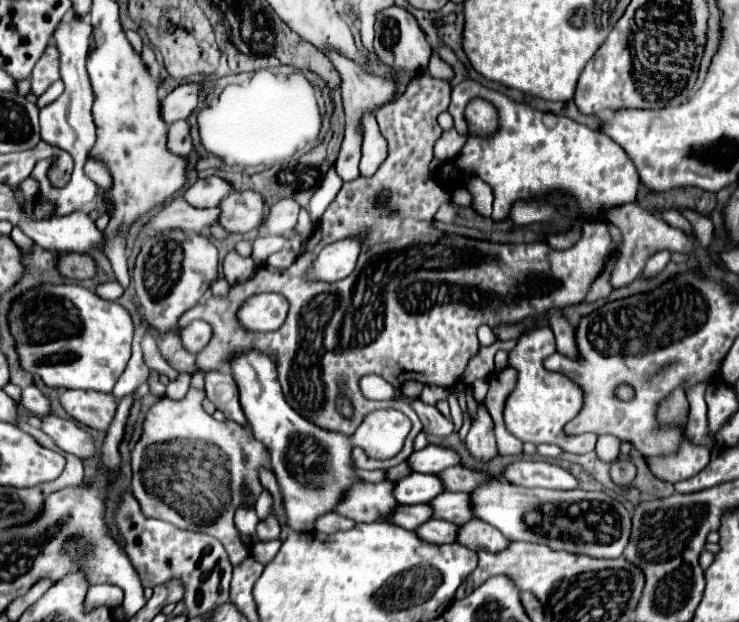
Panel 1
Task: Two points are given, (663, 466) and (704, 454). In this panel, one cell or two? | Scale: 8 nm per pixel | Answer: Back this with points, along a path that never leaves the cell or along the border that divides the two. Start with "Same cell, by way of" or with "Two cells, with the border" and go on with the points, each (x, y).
Same cell, by way of (695, 452)

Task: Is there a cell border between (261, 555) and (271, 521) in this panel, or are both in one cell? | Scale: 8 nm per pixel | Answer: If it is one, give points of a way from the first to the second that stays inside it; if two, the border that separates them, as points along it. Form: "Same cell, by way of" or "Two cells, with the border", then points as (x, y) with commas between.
Two cells, with the border (260, 542), (267, 542), (272, 541), (273, 539), (280, 538)

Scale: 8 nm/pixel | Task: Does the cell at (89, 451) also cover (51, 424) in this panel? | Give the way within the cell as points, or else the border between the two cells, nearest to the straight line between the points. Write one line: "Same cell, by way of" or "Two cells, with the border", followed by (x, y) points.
Same cell, by way of (70, 440)

